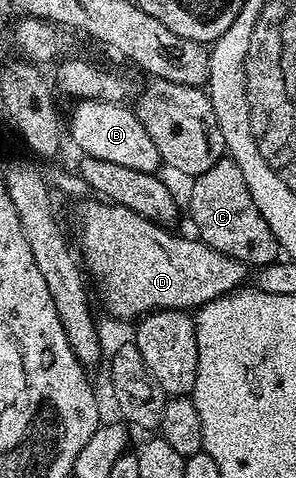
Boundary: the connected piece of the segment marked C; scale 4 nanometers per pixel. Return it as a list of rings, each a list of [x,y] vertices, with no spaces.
[[[223,158],[212,166],[212,170],[204,170],[204,174],[193,177],[190,188],[190,216],[194,219],[194,224],[198,227],[197,235],[208,246],[220,250],[222,254],[228,254],[247,266],[261,266],[263,264],[273,264],[279,259],[280,249],[278,239],[272,234],[268,222],[264,222],[264,214],[252,202],[252,194],[248,190],[248,182],[244,182],[244,174],[240,166],[229,158]]]

